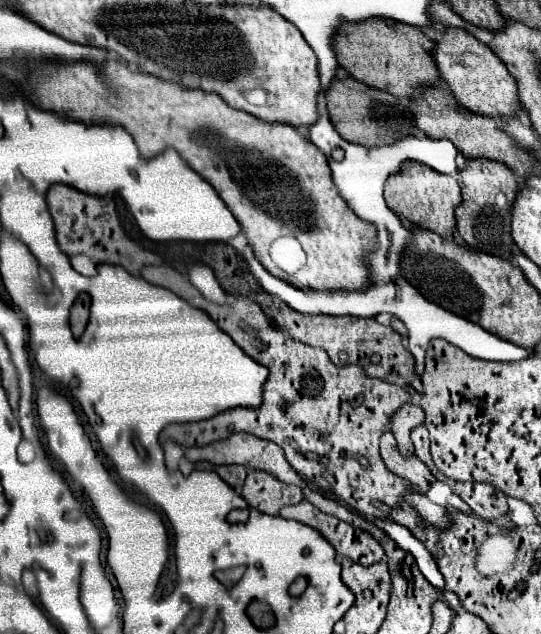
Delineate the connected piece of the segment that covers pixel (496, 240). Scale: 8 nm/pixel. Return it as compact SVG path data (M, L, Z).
M468 159L466 165L456 173L458 185L462 187L462 203L456 207L456 227L466 245L474 251L486 251L504 259L512 255L510 237L510 207L518 191L518 181L506 163L492 159Z

